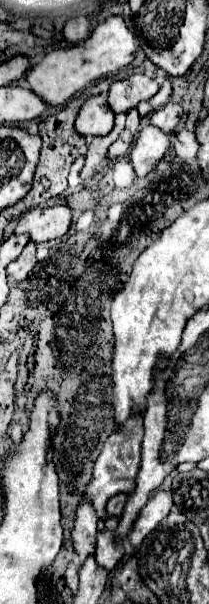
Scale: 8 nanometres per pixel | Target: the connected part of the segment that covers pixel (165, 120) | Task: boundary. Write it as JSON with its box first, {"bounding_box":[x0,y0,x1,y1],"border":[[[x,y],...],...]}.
{"bounding_box":[149,103,181,133],"border":[[[165,103],[163,107],[159,107],[157,111],[151,113],[151,117],[149,117],[151,125],[159,127],[163,133],[171,133],[173,127],[175,127],[175,125],[171,125],[171,109],[181,109],[181,105],[177,105],[177,103]]]}

